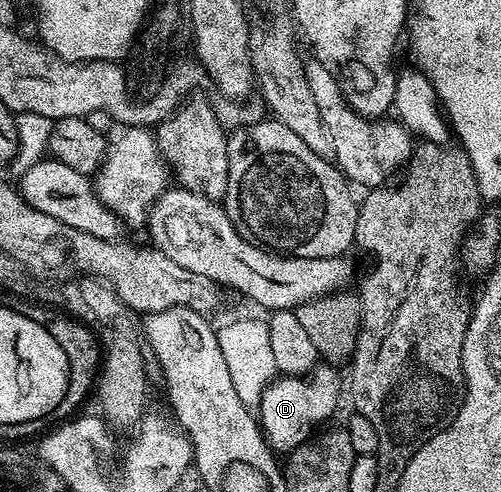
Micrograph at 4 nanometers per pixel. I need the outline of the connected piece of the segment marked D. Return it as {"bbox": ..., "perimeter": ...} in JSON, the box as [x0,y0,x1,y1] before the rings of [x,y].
{"bbox":[259,365,343,452],"perimeter":[[[317,365],[304,377],[277,377],[265,388],[259,408],[259,426],[265,442],[274,452],[294,451],[301,443],[309,440],[315,429],[322,426],[320,423],[324,419],[332,417],[337,407],[337,398],[343,395],[342,376],[340,379],[333,371],[336,370],[332,366]]]}

